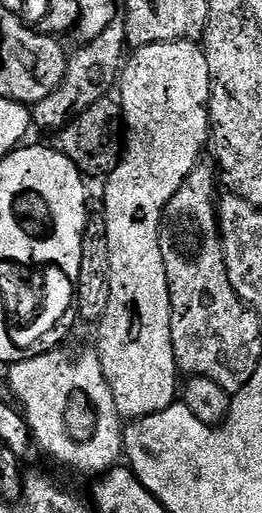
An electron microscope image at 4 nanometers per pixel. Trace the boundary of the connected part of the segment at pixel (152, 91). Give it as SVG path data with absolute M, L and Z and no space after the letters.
M165 41L164 43L152 43L145 45L143 49L134 49L125 58L120 74L120 104L122 107L122 120L124 122L124 144L118 159L118 165L105 178L106 181L106 209L104 216L108 227L108 267L110 268L110 282L108 283L108 307L104 311L102 320L97 322L98 346L96 352L100 359L100 365L104 367L104 377L108 379L108 386L112 389L116 407L123 418L137 419L156 415L164 411L168 406L175 404L180 393L180 370L174 358L172 347L172 315L170 314L170 292L168 291L168 279L164 271L164 251L160 251L160 231L162 230L162 216L166 210L166 204L180 191L180 187L188 179L188 175L203 160L202 148L207 148L210 135L210 72L208 71L208 59L205 48L201 44L192 41Z

